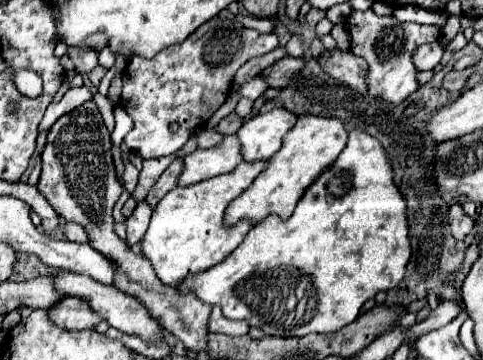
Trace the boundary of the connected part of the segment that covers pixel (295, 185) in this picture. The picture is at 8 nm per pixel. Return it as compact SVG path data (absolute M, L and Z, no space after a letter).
M302 114L290 130L282 150L274 154L266 170L238 196L226 210L226 222L238 222L238 218L250 218L254 224L264 220L268 214L278 214L280 218L290 218L298 200L304 196L306 188L330 166L348 142L348 132L338 118L324 118L314 114Z

